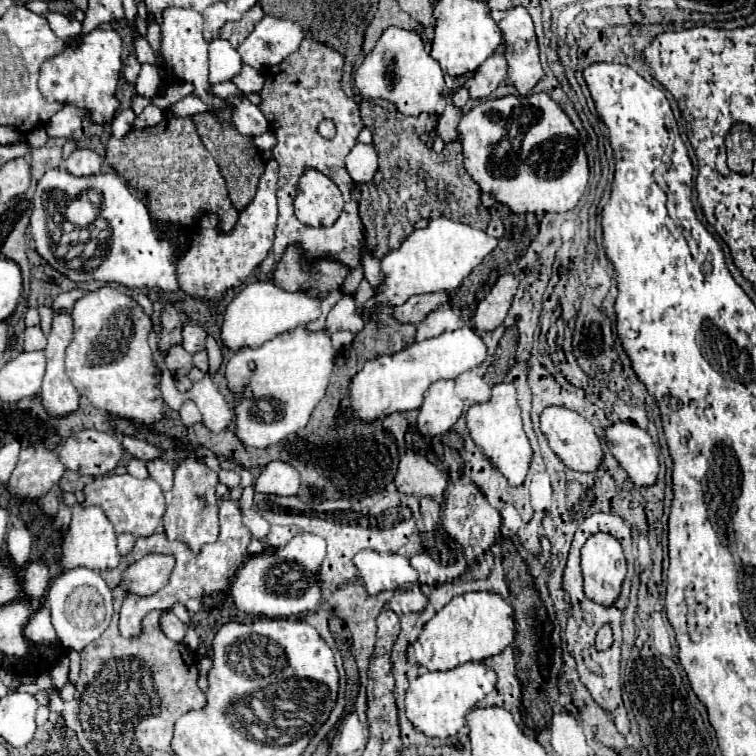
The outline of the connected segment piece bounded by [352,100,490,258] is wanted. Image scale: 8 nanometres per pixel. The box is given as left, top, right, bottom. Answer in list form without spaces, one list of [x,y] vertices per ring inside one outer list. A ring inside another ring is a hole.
[[[370,100],[360,102],[360,116],[362,124],[370,128],[374,136],[378,172],[370,184],[364,184],[362,192],[355,190],[358,188],[355,185],[352,194],[368,198],[358,200],[358,208],[364,224],[364,240],[376,258],[398,250],[420,218],[446,216],[450,220],[486,230],[490,212],[480,202],[478,184],[462,166],[462,144],[458,140],[450,142],[444,146],[442,154],[436,154],[432,148],[426,148],[426,144],[420,142],[420,134],[426,132],[428,124],[436,122],[436,118],[426,116],[422,122],[422,116],[404,116],[400,112],[390,114],[386,108]]]

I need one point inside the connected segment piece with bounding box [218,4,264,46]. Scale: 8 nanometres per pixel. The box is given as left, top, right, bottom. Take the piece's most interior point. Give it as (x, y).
(235, 32)

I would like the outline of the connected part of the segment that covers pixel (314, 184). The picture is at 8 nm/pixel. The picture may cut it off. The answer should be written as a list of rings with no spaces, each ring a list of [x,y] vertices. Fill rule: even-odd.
[[[309,169],[300,178],[294,201],[295,215],[300,222],[312,227],[332,226],[344,200],[338,186],[321,172]]]

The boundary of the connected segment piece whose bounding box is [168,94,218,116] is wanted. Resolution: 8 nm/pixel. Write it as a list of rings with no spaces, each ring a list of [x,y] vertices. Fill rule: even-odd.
[[[194,94],[182,98],[180,102],[176,102],[174,106],[168,108],[168,112],[174,114],[174,116],[192,116],[192,114],[206,112],[206,110],[214,110],[214,112],[218,112],[218,108],[210,108],[210,106],[206,106],[206,104],[204,104],[198,96],[194,96]]]

